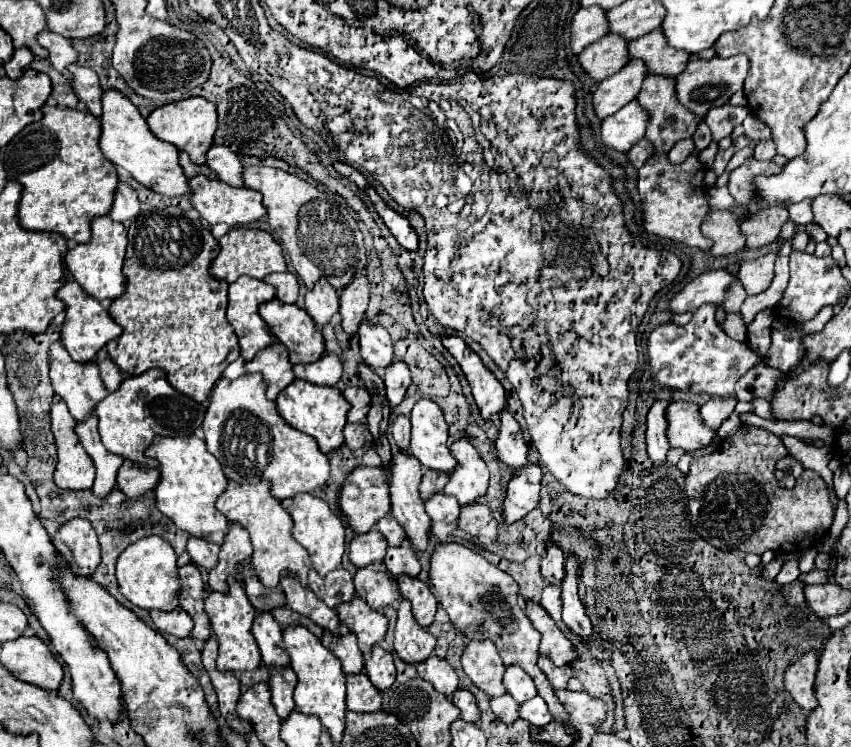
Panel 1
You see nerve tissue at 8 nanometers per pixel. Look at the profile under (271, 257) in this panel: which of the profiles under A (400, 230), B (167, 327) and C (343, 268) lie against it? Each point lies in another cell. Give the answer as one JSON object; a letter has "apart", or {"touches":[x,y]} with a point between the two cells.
{"A":"apart","B":{"touches":[211,262]},"C":{"touches":[281,247]}}

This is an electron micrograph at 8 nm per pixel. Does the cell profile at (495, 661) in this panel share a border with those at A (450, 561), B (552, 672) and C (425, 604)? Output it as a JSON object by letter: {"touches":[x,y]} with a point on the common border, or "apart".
{"A":{"touches":[495,647]},"B":"apart","C":"apart"}

